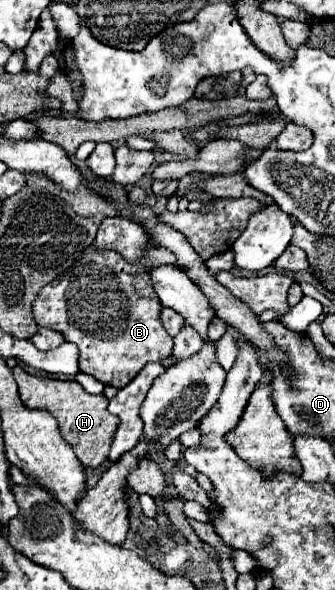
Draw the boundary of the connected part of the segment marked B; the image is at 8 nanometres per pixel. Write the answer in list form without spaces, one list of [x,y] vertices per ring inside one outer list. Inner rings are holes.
[[[148,240],[146,254],[142,258],[136,258],[134,262],[122,260],[122,254],[114,250],[106,250],[106,248],[98,250],[90,246],[68,274],[56,278],[54,282],[46,284],[42,292],[38,292],[34,300],[34,308],[32,308],[34,320],[36,324],[44,328],[64,334],[68,342],[74,342],[78,346],[80,370],[84,374],[94,376],[106,386],[124,388],[140,372],[142,366],[150,362],[162,362],[166,356],[172,354],[172,346],[174,346],[172,338],[168,336],[168,332],[164,330],[160,322],[162,304],[154,292],[154,284],[150,284],[150,268],[162,266],[164,260],[166,260],[166,266],[180,268],[176,262],[176,256],[168,248],[154,244],[152,240]]]

